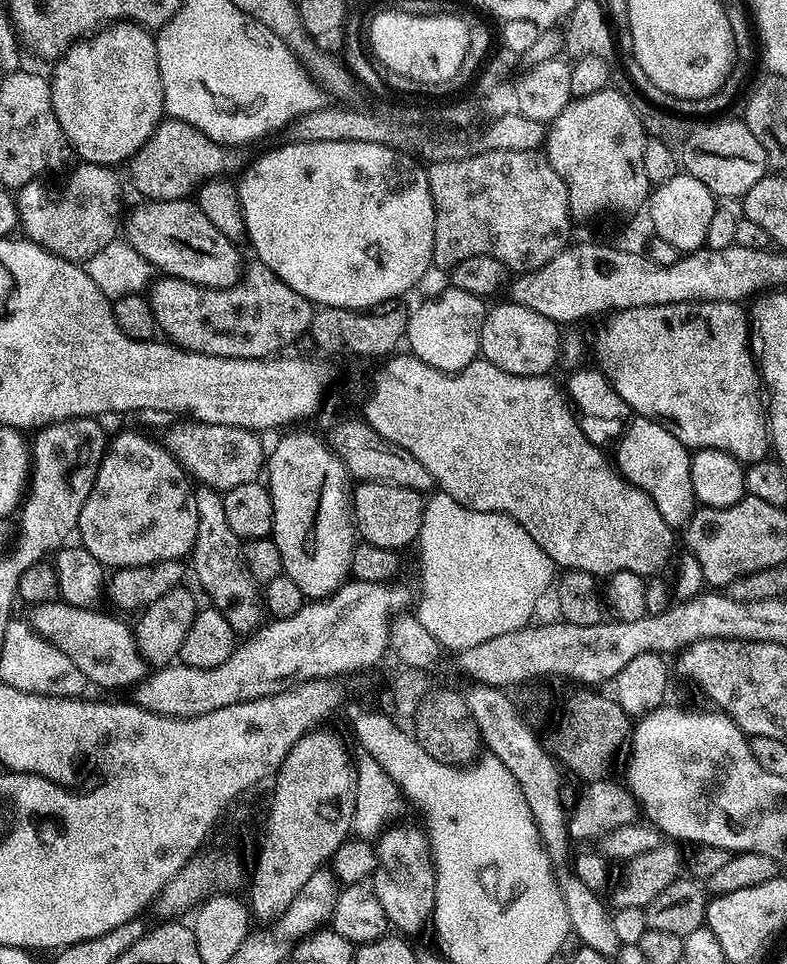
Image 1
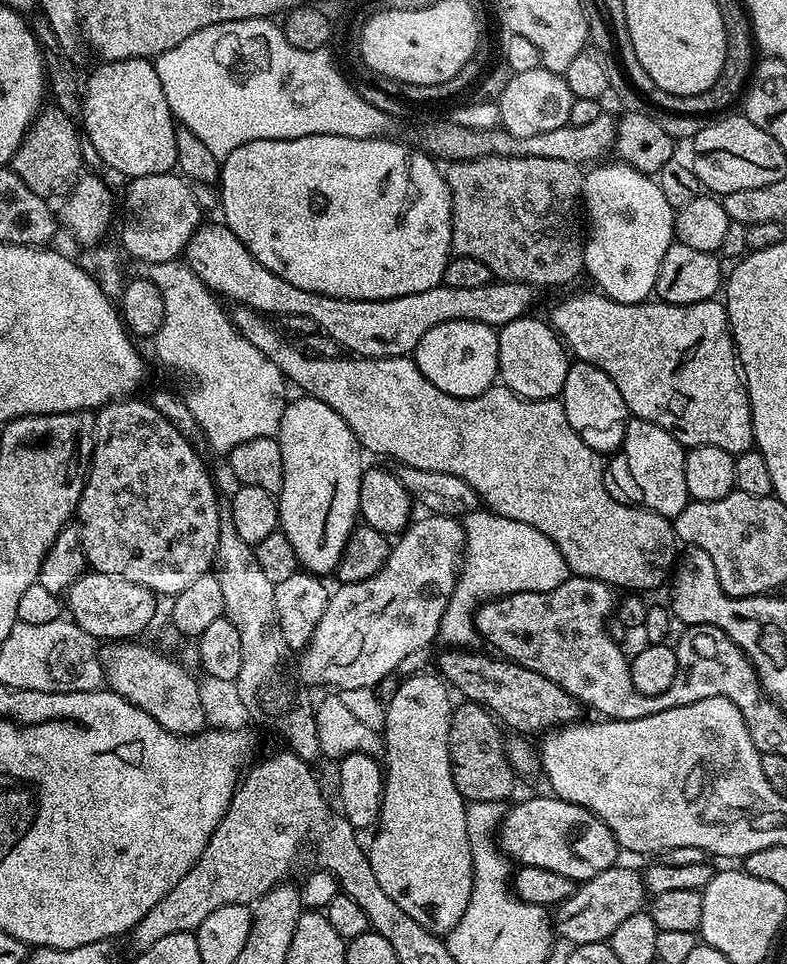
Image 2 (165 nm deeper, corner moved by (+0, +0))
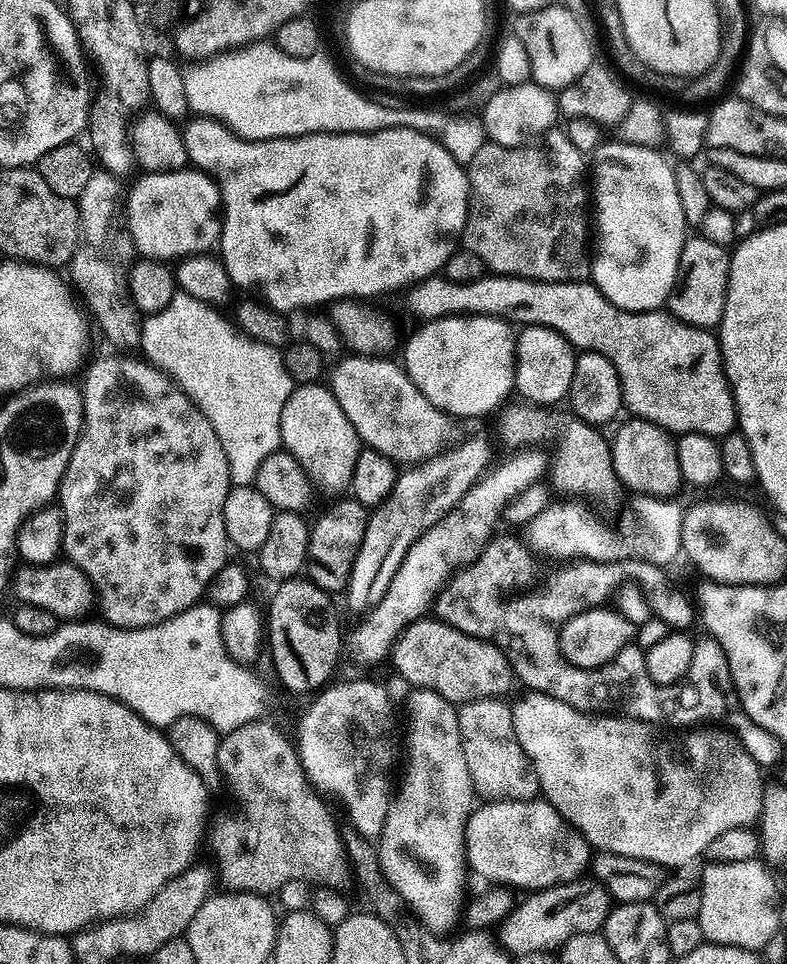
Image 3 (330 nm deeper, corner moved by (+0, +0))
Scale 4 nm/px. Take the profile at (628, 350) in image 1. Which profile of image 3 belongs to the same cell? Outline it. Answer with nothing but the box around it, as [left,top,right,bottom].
[407,274,737,438]

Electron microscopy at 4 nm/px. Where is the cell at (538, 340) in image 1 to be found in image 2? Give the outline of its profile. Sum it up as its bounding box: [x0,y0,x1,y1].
[498,315,570,400]

